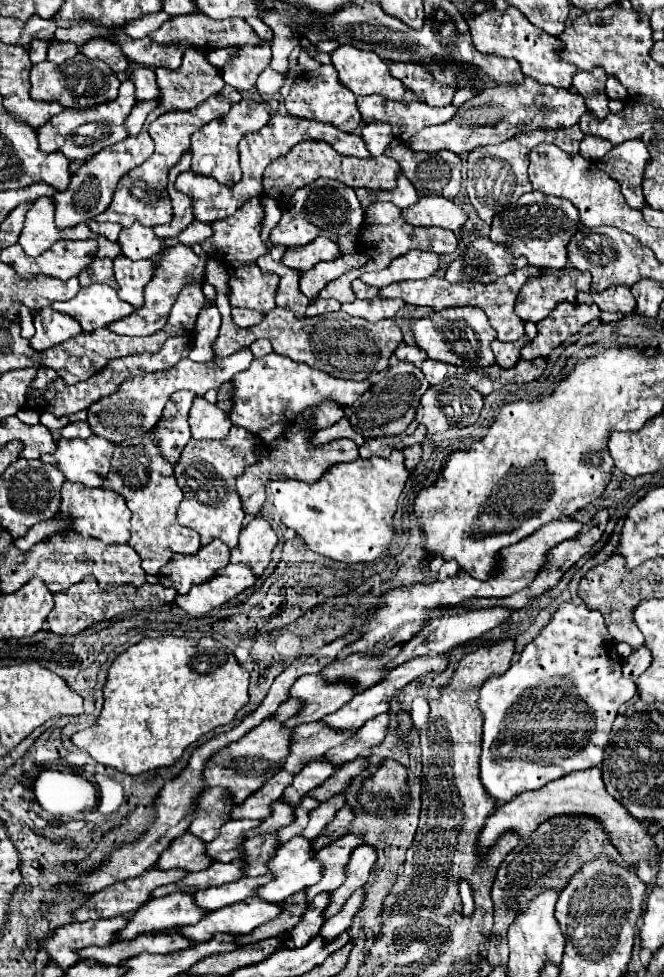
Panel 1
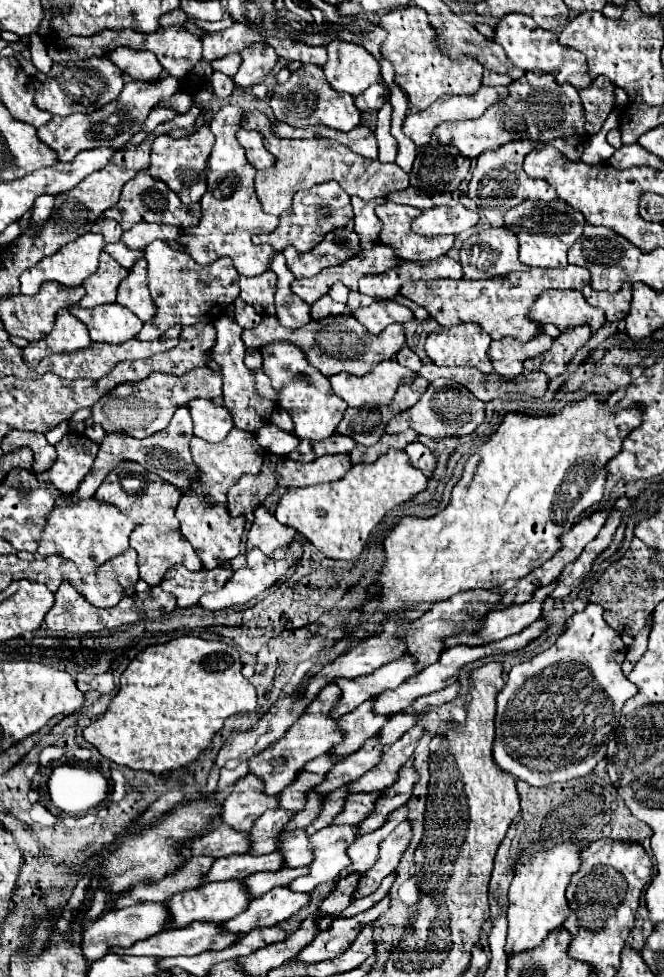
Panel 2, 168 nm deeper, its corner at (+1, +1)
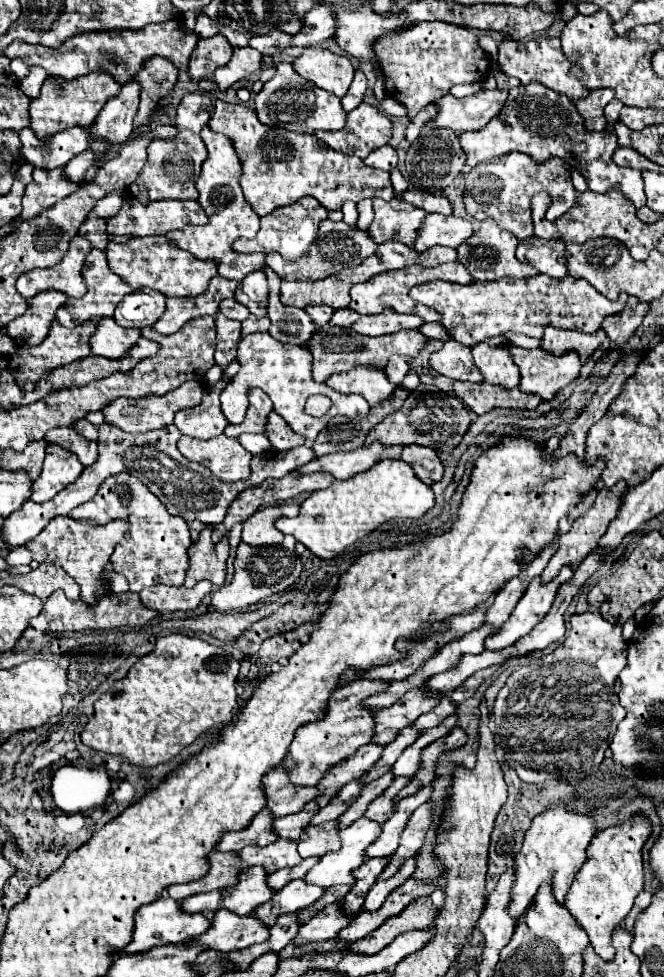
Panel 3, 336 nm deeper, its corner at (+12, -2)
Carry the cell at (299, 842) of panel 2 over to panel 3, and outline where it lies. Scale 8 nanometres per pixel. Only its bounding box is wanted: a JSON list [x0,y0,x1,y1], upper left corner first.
[298,822,340,858]

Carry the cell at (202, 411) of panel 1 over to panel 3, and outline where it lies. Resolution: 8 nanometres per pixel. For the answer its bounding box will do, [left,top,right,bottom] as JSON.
[174,360,240,440]

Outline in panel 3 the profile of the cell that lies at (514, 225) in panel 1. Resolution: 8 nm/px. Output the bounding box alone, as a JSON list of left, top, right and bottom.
[516,234,568,278]

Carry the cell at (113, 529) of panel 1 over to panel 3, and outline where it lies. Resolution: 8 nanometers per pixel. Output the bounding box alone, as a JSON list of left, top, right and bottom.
[26,516,124,604]

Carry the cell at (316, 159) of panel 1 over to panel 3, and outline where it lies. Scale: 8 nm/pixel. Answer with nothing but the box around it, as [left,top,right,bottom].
[208,100,394,216]

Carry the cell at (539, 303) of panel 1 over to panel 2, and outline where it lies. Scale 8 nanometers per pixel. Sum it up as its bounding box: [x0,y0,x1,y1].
[531,291,605,333]

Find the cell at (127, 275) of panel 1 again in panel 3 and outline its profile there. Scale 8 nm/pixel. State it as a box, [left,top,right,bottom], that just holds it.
[114,288,166,330]

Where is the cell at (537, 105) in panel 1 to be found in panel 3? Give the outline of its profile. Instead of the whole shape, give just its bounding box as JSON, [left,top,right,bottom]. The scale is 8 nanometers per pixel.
[458,82,646,208]

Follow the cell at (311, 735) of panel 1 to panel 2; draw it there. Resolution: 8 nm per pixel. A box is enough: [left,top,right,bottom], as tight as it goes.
[329,703,391,755]

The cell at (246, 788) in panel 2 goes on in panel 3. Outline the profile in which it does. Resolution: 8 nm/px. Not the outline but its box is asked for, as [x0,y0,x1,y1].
[262,768,316,818]

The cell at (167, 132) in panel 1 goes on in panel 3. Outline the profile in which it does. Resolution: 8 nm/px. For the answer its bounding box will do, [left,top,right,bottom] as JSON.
[106,196,208,236]

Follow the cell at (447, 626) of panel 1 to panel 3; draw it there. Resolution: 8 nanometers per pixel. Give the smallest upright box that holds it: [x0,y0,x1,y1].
[486,566,574,650]

